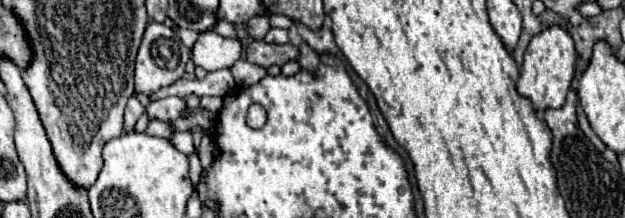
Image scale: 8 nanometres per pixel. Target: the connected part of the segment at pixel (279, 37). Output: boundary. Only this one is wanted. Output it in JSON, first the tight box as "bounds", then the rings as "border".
{"bounds":[263,28,289,44],"border":[[[271,28],[263,40],[265,40],[267,44],[287,44],[287,42],[289,42],[287,30],[281,30],[281,28]]]}

